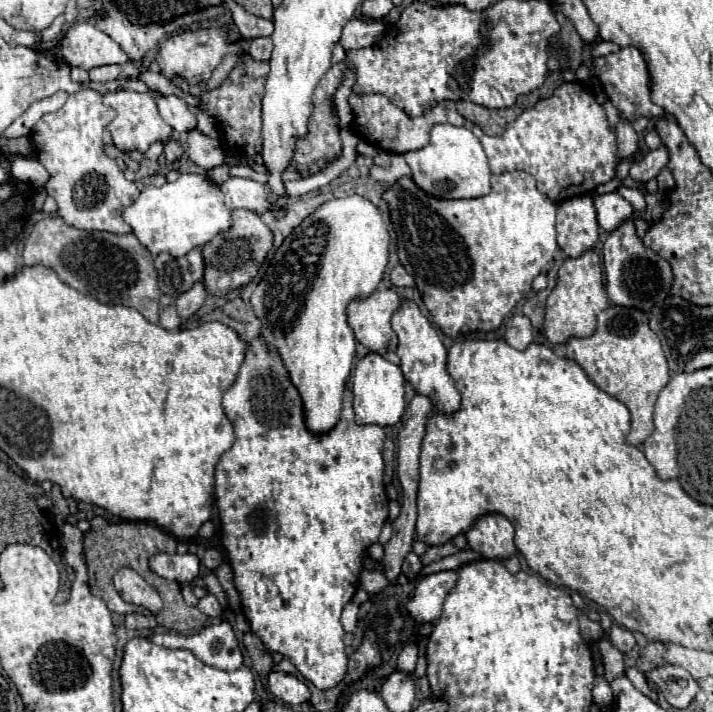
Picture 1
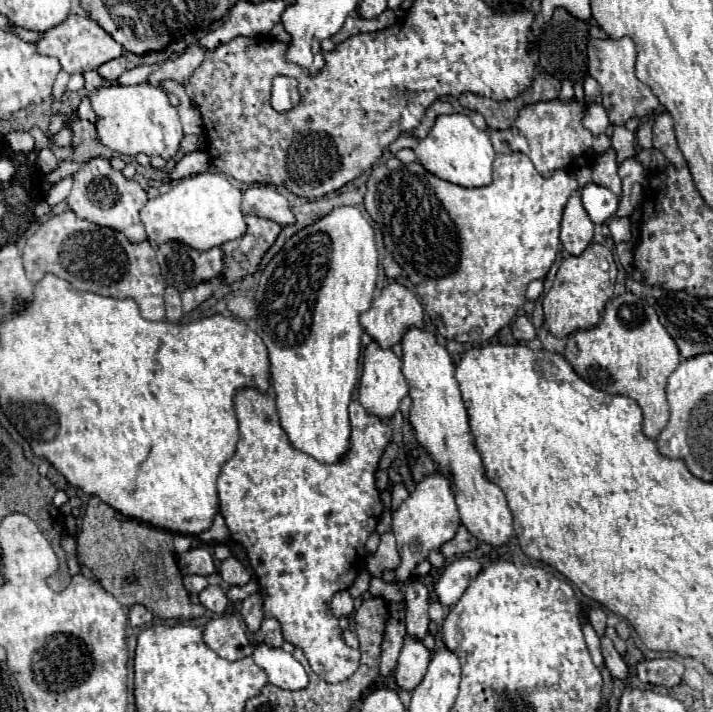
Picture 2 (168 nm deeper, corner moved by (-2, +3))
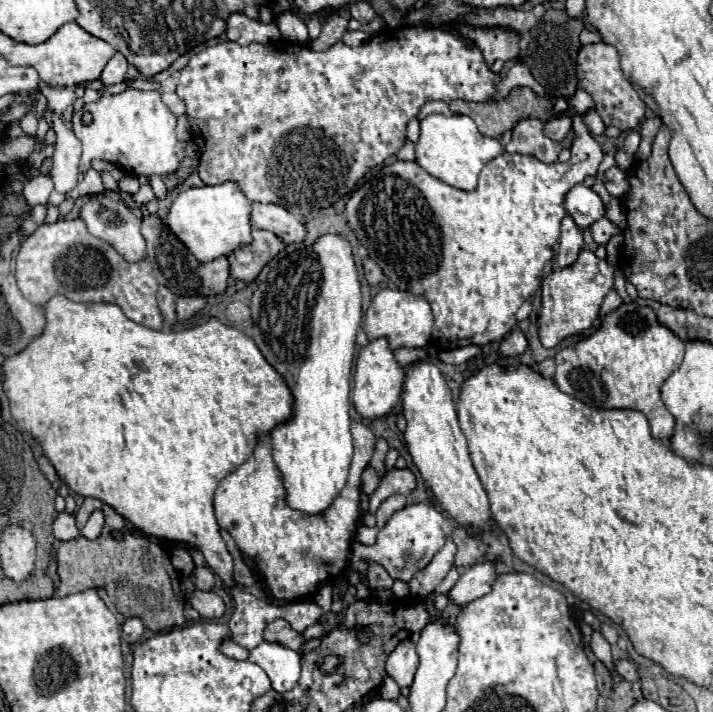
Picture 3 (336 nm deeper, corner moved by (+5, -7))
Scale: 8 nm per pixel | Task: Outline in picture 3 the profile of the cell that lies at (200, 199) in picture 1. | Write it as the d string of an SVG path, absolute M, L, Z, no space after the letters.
M224 182L220 186L200 186L180 192L166 218L166 228L186 244L186 248L196 256L196 260L210 262L218 256L230 254L238 246L250 244L250 200L238 190L236 182Z

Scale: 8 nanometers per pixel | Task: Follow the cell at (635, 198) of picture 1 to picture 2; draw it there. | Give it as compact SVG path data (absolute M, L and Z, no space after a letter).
M613 148L605 150L593 162L593 182L609 188L617 198L621 198L621 180L617 176L617 154Z

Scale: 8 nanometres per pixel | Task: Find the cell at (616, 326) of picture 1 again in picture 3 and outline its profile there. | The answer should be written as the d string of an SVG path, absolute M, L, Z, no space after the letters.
M630 302L606 314L600 328L590 338L562 348L556 354L554 380L562 392L590 406L642 412L650 422L652 436L666 442L674 430L674 416L660 400L660 386L680 366L682 356L684 342L656 322L654 310Z

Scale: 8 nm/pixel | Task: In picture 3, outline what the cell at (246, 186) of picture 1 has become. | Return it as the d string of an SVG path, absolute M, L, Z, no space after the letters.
M254 202L252 212L250 212L250 224L252 224L252 228L262 228L262 230L274 232L284 244L302 242L306 236L304 224L278 204Z

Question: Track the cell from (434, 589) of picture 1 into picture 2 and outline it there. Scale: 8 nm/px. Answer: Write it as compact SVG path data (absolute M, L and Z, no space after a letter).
M469 556L459 558L449 566L445 566L445 570L441 572L441 578L435 582L435 592L439 602L443 606L453 606L481 570L483 566Z

